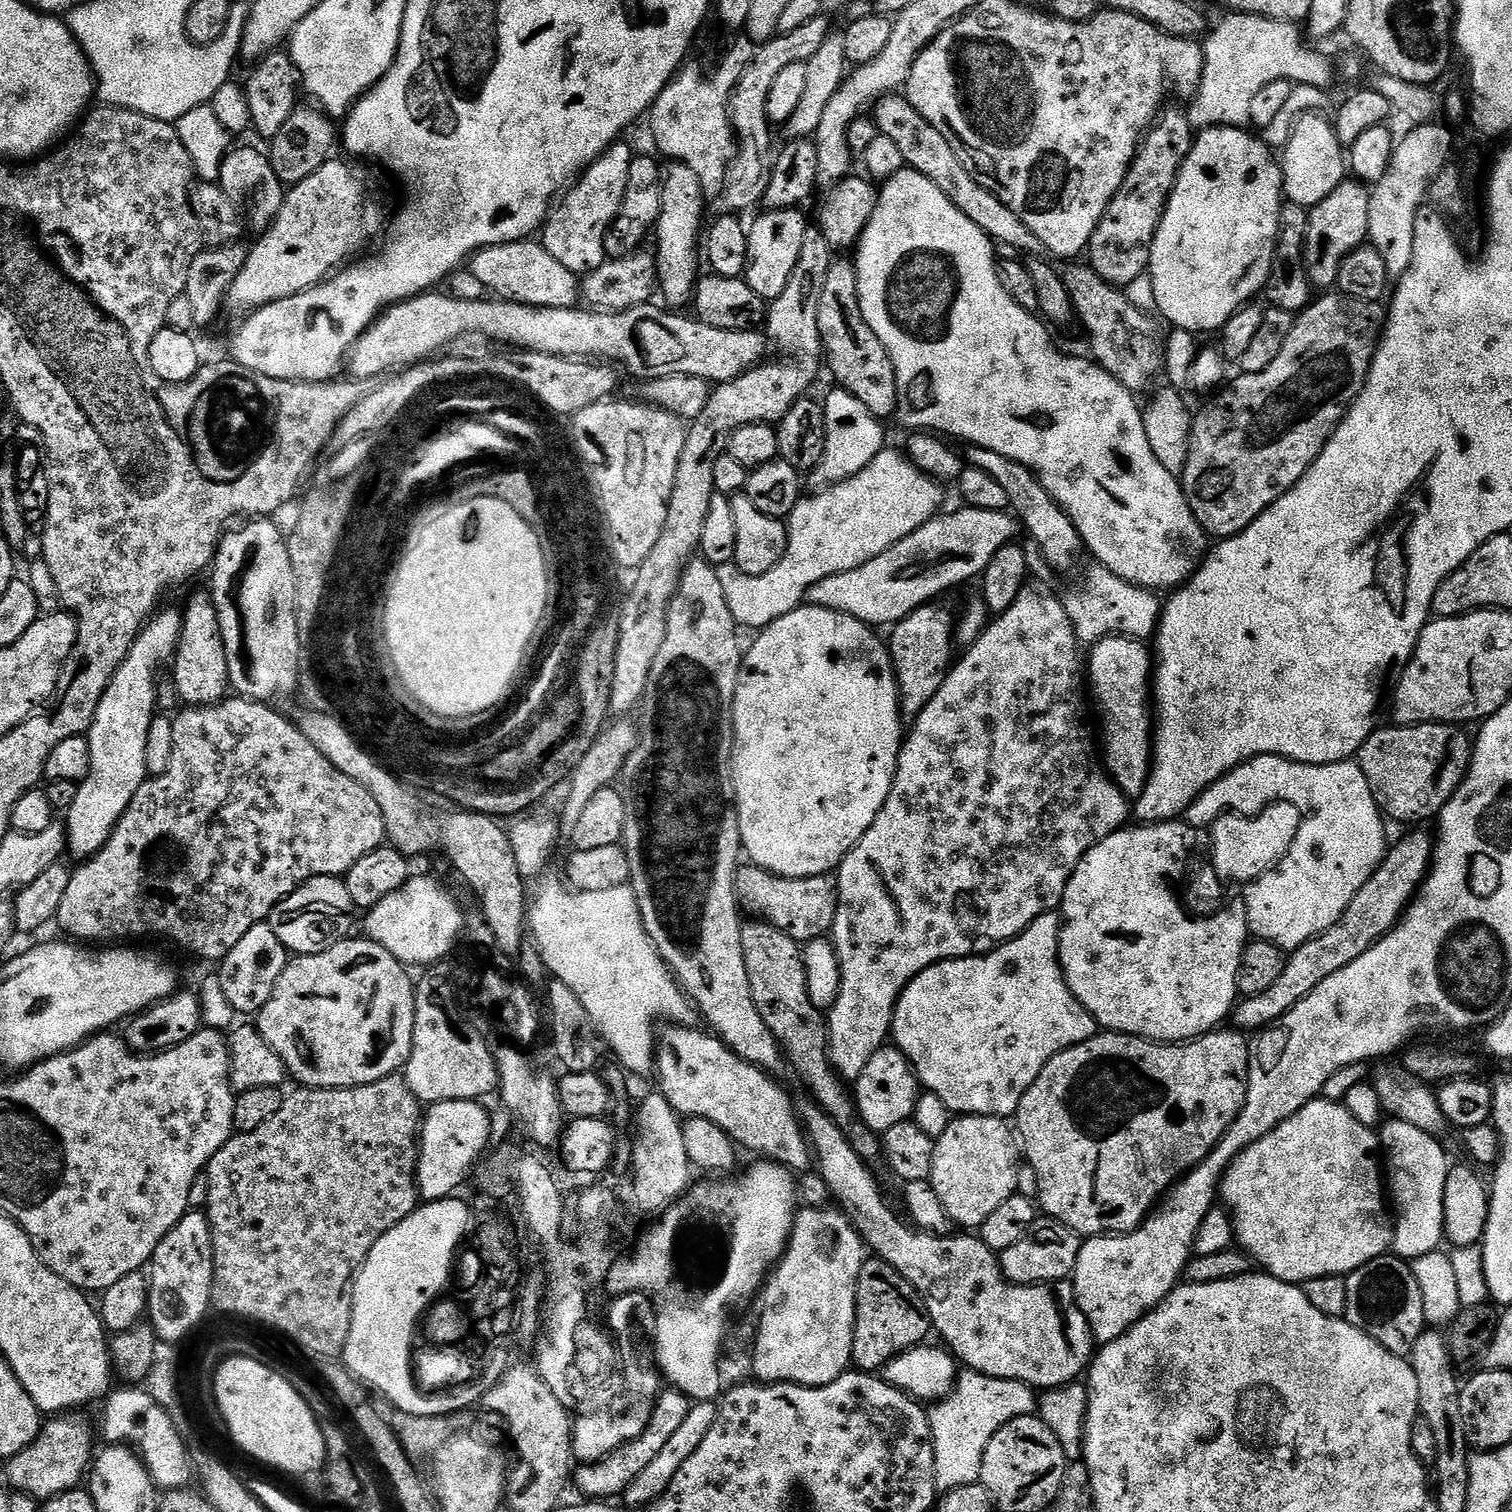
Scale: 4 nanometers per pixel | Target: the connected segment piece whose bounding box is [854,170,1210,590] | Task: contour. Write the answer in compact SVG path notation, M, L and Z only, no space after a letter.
M905 170L894 174L890 179L883 181L881 190L874 200L872 216L864 228L858 243L855 245L854 263L856 265L857 298L862 306L864 320L878 334L878 342L886 346L890 354L890 362L894 362L896 381L900 391L900 401L896 404L895 419L901 420L908 430L931 430L936 434L943 434L953 441L965 440L965 445L977 448L989 448L998 454L1006 454L1006 458L1014 458L1014 462L1022 462L1046 486L1050 498L1062 506L1064 513L1071 518L1078 534L1084 540L1085 549L1096 555L1095 563L1101 568L1108 568L1118 578L1136 584L1139 588L1161 590L1175 590L1181 584L1188 583L1192 575L1204 561L1210 548L1210 540L1203 526L1194 518L1188 500L1184 496L1184 489L1177 476L1166 470L1154 456L1147 438L1146 426L1143 425L1144 414L1141 405L1136 405L1137 397L1118 378L1114 378L1091 359L1083 360L1080 356L1064 357L1056 349L1052 341L1049 325L1037 313L1028 312L1006 290L1000 277L998 259L996 260L997 245L962 210L958 210L942 194L930 178L920 172Z

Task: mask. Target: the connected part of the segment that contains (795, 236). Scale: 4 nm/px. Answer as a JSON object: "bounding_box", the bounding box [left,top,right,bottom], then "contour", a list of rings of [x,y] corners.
{"bounding_box":[746,207,810,302],"contour":[[[799,207],[764,210],[753,224],[747,225],[746,279],[750,290],[754,290],[754,294],[758,294],[766,302],[780,297],[782,290],[786,290],[786,282],[790,282],[790,274],[794,274],[794,266],[798,266],[798,254],[802,252],[802,238],[805,237],[805,230],[810,227],[800,211]]]}

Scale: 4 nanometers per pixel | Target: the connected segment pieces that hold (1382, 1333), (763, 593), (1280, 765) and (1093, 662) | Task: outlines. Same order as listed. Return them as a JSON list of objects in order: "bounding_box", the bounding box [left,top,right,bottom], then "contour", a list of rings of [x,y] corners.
[{"bounding_box":[1343,1254,1426,1357],"contour":[[[1385,1254],[1351,1272],[1346,1278],[1346,1314],[1343,1319],[1370,1334],[1370,1338],[1386,1346],[1386,1350],[1395,1356],[1411,1357],[1414,1342],[1418,1342],[1426,1330],[1422,1290],[1418,1290],[1411,1263],[1395,1254]]]},{"bounding_box":[715,450,945,630],"contour":[[[882,450],[872,459],[870,466],[866,466],[849,480],[817,491],[809,500],[808,497],[801,498],[796,503],[787,525],[786,554],[778,562],[778,566],[774,566],[774,570],[766,570],[766,574],[755,576],[743,572],[735,562],[715,565],[718,582],[722,582],[722,594],[726,594],[726,606],[730,606],[730,614],[741,629],[763,630],[770,627],[778,618],[801,607],[805,603],[807,592],[816,582],[830,578],[831,575],[844,574],[878,558],[907,535],[914,534],[941,511],[940,503],[944,500],[945,489],[931,476],[915,468],[903,451],[888,451]]]},{"bounding_box":[1186,756,1390,950],"contour":[[[1256,756],[1211,784],[1188,807],[1186,822],[1191,828],[1208,830],[1222,814],[1257,814],[1274,803],[1300,804],[1298,810],[1303,820],[1296,841],[1282,863],[1249,883],[1243,889],[1242,902],[1246,906],[1249,933],[1255,939],[1265,940],[1285,950],[1295,950],[1339,922],[1347,906],[1354,902],[1354,894],[1358,894],[1374,870],[1378,870],[1384,853],[1390,847],[1390,839],[1384,833],[1386,820],[1376,805],[1370,782],[1366,782],[1366,774],[1362,774],[1359,763],[1352,760],[1343,760],[1340,764],[1299,764],[1280,756]]]},{"bounding_box":[1086,636,1154,798],"contour":[[[1107,636],[1091,645],[1090,652],[1092,657],[1086,660],[1086,680],[1099,719],[1100,716],[1104,719],[1102,763],[1125,796],[1138,798],[1152,773],[1154,704],[1150,697],[1154,692],[1154,652],[1145,641],[1129,636]]]}]

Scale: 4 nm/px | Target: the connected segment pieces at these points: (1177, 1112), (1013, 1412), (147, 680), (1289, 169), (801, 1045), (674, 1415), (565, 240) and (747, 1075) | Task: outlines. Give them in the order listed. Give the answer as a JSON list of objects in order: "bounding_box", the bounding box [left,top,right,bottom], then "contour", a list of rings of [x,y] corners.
[{"bounding_box":[1014,1030,1250,1238],"contour":[[[1104,1030],[1078,1046],[1054,1054],[1054,1058],[1046,1062],[1034,1086],[1030,1086],[1030,1090],[1022,1094],[1022,1102],[1014,1117],[1014,1128],[1022,1145],[1023,1159],[1027,1167],[1032,1168],[1034,1174],[1038,1174],[1038,1204],[1043,1215],[1044,1212],[1048,1215],[1045,1217],[1051,1218],[1057,1224],[1064,1224],[1081,1238],[1132,1232],[1148,1219],[1157,1207],[1158,1201],[1173,1185],[1183,1180],[1213,1152],[1216,1144],[1225,1136],[1228,1128],[1235,1123],[1240,1111],[1244,1109],[1250,1075],[1249,1037],[1239,1030],[1224,1031],[1213,1030],[1183,1044],[1157,1044],[1155,1040],[1143,1040],[1140,1036],[1125,1036],[1123,1032]]]},{"bounding_box":[928,1370,1037,1490],"contour":[[[964,1370],[956,1377],[950,1395],[931,1405],[928,1420],[932,1423],[932,1445],[936,1459],[936,1487],[940,1490],[966,1486],[979,1481],[982,1454],[994,1434],[1006,1422],[1037,1411],[1037,1393],[1017,1380],[990,1378],[981,1372]]]},{"bounding_box":[66,608,182,858],"contour":[[[172,608],[157,611],[141,627],[140,633],[132,641],[130,650],[125,654],[124,661],[118,665],[116,672],[110,678],[106,690],[96,707],[92,724],[86,733],[88,746],[88,774],[79,781],[77,798],[67,808],[68,830],[66,829],[67,851],[73,852],[79,858],[90,858],[96,854],[110,837],[120,816],[130,806],[136,792],[144,787],[147,770],[147,734],[149,734],[152,717],[157,715],[156,667],[160,660],[171,661],[176,654],[176,645],[180,642],[180,626],[182,616]]]},{"bounding_box":[1279,112,1346,210],"contour":[[[1319,112],[1300,117],[1289,140],[1282,144],[1284,156],[1279,157],[1280,172],[1284,175],[1284,195],[1289,204],[1310,210],[1346,178],[1346,152],[1340,147],[1333,121],[1326,117]]]},{"bounding_box":[742,918,882,1162],"contour":[[[752,918],[742,930],[742,958],[746,958],[746,978],[750,978],[750,994],[762,1022],[770,1026],[774,1038],[780,1044],[784,1059],[796,1071],[796,1076],[812,1091],[815,1103],[839,1128],[848,1135],[862,1159],[872,1162],[882,1152],[882,1140],[863,1122],[855,1122],[858,1116],[853,1093],[843,1076],[832,1065],[832,1055],[828,1052],[828,1021],[825,1013],[816,1007],[808,989],[808,965],[806,952],[801,941],[790,938],[778,926],[766,920]]]},{"bounding_box":[574,1386,693,1502],"contour":[[[671,1386],[665,1387],[656,1399],[656,1408],[640,1437],[623,1444],[601,1460],[595,1460],[592,1464],[580,1464],[575,1469],[574,1486],[576,1482],[577,1490],[584,1495],[581,1497],[592,1502],[608,1502],[613,1499],[611,1496],[623,1497],[630,1484],[642,1474],[642,1470],[646,1470],[646,1466],[650,1466],[650,1462],[654,1462],[654,1458],[665,1449],[666,1442],[670,1442],[670,1438],[682,1427],[682,1421],[686,1419],[686,1414],[690,1414],[693,1403],[685,1392],[679,1392]]]},{"bounding_box":[542,142,634,274],"contour":[[[625,142],[611,144],[607,150],[580,173],[578,179],[559,197],[558,203],[549,211],[543,225],[542,243],[544,249],[566,270],[577,274],[593,272],[606,259],[604,235],[612,219],[622,210],[622,197],[630,184],[630,171],[634,151]]]},{"bounding_box":[654,1026,814,1173],"contour":[[[668,1026],[659,1033],[654,1049],[654,1076],[660,1079],[658,1085],[670,1106],[684,1118],[706,1118],[714,1122],[732,1140],[732,1143],[748,1152],[757,1152],[757,1157],[768,1162],[784,1165],[793,1173],[809,1171],[814,1164],[811,1143],[802,1127],[798,1108],[792,1105],[788,1092],[780,1084],[775,1084],[773,1077],[763,1068],[755,1068],[746,1062],[737,1052],[731,1052],[721,1042],[719,1036],[707,1031],[699,1032],[696,1026]]]}]

